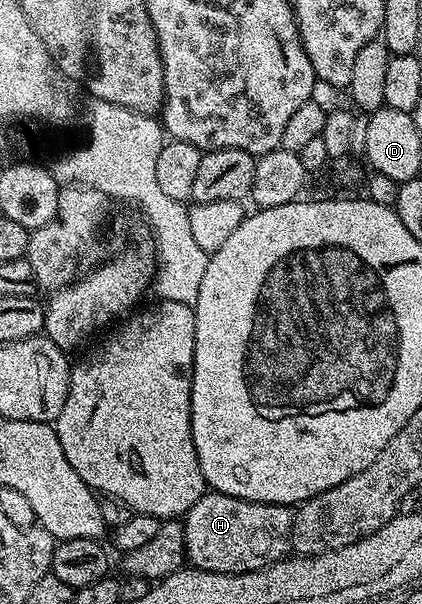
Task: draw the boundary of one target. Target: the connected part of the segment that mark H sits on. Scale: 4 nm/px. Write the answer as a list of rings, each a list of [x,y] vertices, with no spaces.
[[[211,490],[205,491],[194,506],[184,513],[184,559],[203,572],[242,574],[268,568],[292,552],[292,531],[296,513],[286,504],[267,504],[234,498]]]

